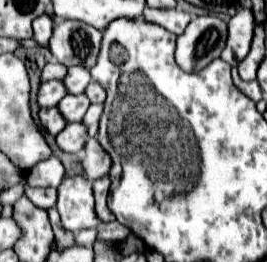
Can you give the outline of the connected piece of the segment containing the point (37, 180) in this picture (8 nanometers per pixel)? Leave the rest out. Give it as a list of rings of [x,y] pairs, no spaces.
[[[49,157],[41,163],[37,163],[29,173],[27,181],[29,187],[57,187],[65,175],[63,163],[57,157]]]

